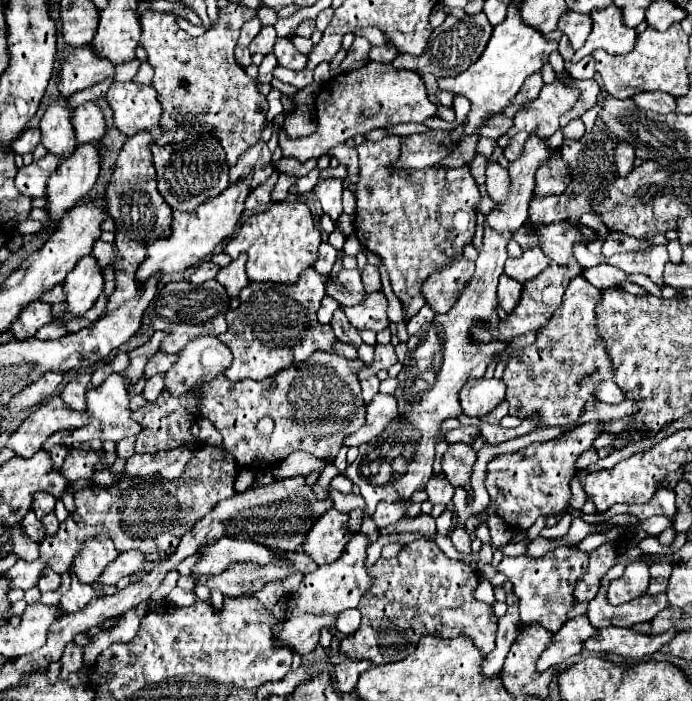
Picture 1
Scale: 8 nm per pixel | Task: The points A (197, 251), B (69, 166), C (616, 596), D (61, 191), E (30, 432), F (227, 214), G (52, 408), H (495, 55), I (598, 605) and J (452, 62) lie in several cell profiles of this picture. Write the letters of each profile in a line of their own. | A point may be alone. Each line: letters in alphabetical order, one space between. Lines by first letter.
A F
B D
C
E G
H
I
J

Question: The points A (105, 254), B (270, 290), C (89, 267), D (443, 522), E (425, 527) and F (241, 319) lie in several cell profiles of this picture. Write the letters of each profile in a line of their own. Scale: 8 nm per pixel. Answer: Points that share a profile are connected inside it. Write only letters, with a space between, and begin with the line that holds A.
A
B F
C
D
E

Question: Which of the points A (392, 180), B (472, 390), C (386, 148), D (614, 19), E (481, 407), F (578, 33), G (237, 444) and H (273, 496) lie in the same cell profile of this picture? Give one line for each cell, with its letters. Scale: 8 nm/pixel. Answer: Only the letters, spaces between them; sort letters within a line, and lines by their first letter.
A C
B E
D
F
G
H

